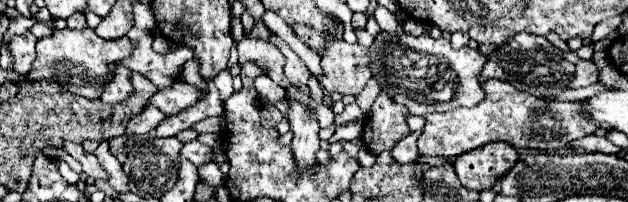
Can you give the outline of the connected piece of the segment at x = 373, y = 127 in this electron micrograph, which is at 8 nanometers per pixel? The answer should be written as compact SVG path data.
M381 92L371 106L371 114L363 130L365 146L373 154L391 150L395 142L399 142L411 132L409 126L405 124L405 114L407 114L405 106L393 104L391 98L385 92Z

